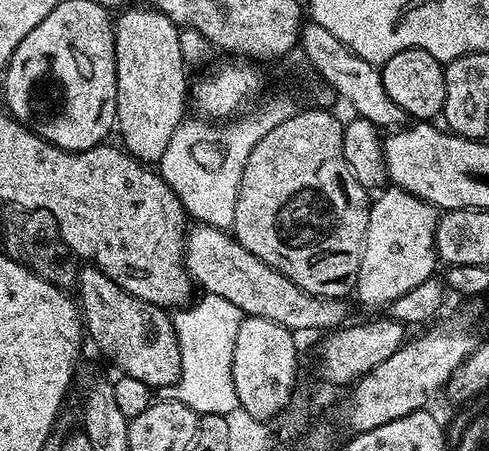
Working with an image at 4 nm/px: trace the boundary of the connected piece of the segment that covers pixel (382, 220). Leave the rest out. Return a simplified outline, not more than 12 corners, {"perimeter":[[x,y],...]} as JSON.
{"perimeter":[[371,200],[354,295],[387,309],[433,278],[437,208]]}

